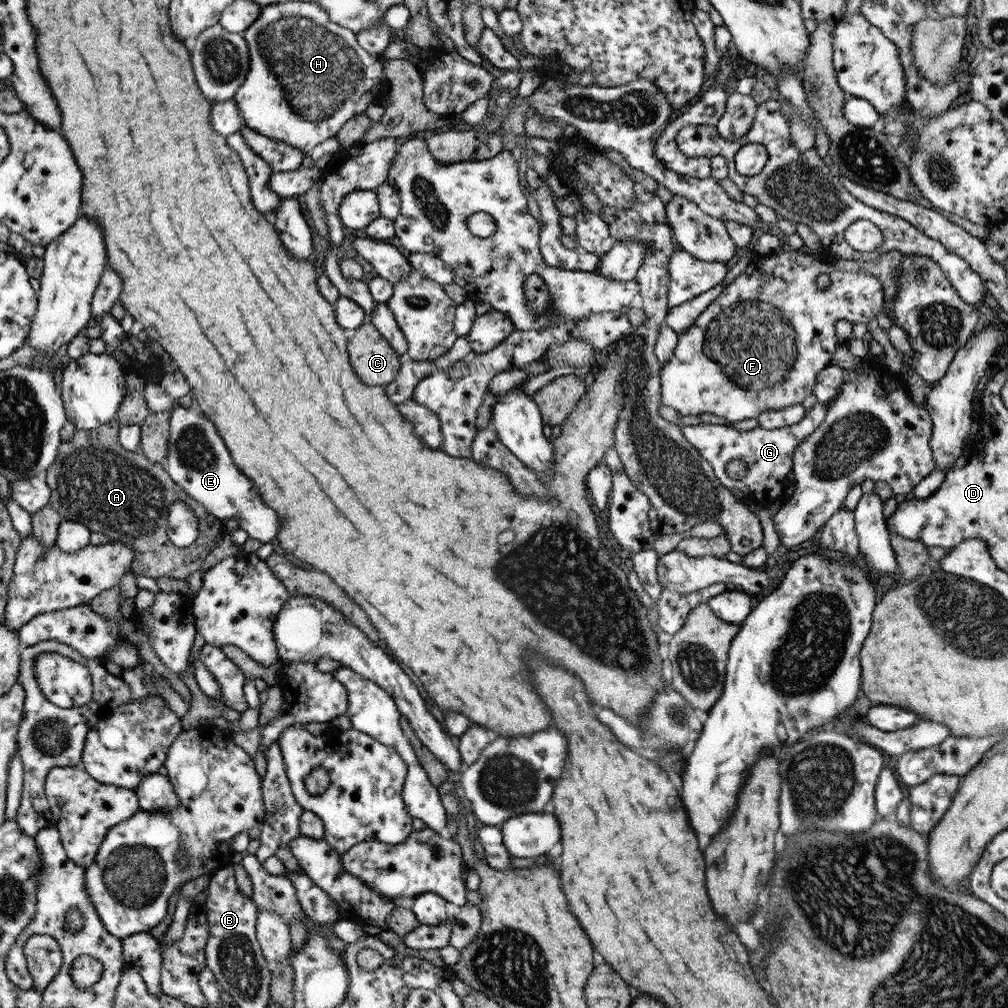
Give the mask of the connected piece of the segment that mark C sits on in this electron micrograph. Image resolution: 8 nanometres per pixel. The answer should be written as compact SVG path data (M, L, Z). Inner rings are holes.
M371 322L349 334L347 348L351 364L364 384L385 386L396 378L401 356Z

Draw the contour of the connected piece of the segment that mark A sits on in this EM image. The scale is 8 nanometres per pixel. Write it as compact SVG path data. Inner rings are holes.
M107 423L93 430L80 430L72 436L70 441L63 441L59 449L59 457L55 464L48 469L44 476L48 488L51 488L50 505L54 507L62 521L72 521L86 525L91 532L107 534L112 542L119 542L131 546L135 550L132 559L131 573L148 576L158 580L162 576L186 580L192 573L202 569L210 550L215 547L219 536L226 533L224 522L209 513L202 504L192 500L183 489L171 479L162 463L148 460L141 452L128 452L119 444L119 424ZM175 502L184 502L199 518L198 538L187 547L180 547L172 542L168 536L167 516Z

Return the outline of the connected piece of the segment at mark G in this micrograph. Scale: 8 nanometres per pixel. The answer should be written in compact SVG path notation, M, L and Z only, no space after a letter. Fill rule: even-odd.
M816 403L812 409L806 411L804 418L792 426L782 426L776 430L764 430L762 426L754 428L749 432L739 432L728 425L703 424L681 425L681 432L692 447L700 453L720 479L720 483L730 491L740 490L744 495L753 499L756 504L767 508L778 505L783 498L784 482L788 473L792 471L792 455L798 444L804 443L804 439L812 435L824 421L827 413L827 405ZM732 460L741 460L746 463L746 477L736 481L726 474L726 466Z

